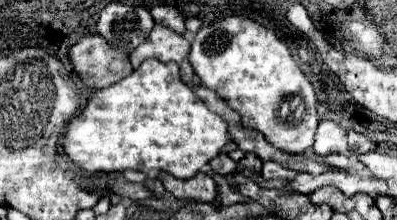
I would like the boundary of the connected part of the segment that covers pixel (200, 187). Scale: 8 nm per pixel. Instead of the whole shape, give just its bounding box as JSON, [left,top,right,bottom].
[158,172,216,202]

